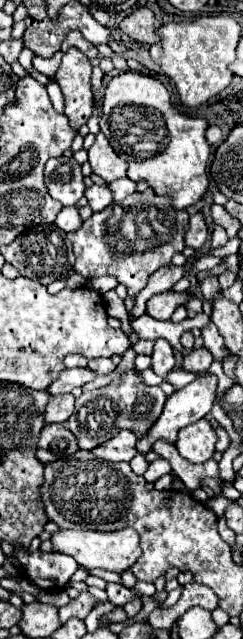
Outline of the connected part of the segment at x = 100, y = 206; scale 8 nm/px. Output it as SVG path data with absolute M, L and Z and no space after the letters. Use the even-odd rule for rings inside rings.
M93 184L91 188L85 190L85 198L89 200L89 206L91 206L93 212L101 212L113 202L113 196L111 196L109 188L107 186L97 186L97 184Z

